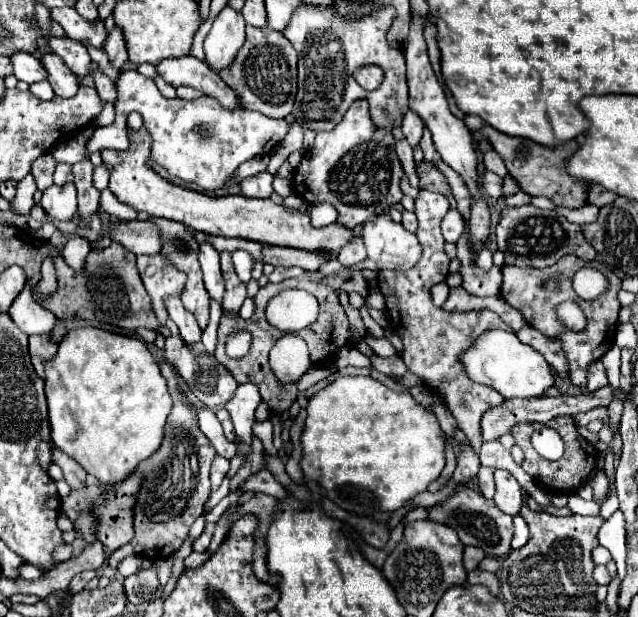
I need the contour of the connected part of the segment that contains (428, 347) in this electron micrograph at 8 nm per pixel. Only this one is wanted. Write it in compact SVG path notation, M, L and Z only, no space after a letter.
M421 190L415 200L415 214L419 220L417 238L423 244L423 254L417 266L413 266L407 272L393 272L393 270L381 270L379 272L379 290L385 296L385 308L391 318L393 332L403 342L403 362L407 364L409 372L423 378L423 384L433 390L439 398L443 398L445 406L457 420L459 428L469 438L475 452L481 448L481 430L479 420L483 412L489 406L501 404L503 398L493 390L491 386L481 386L473 382L463 366L461 366L461 354L463 350L469 350L473 342L485 332L485 330L505 330L511 332L511 328L491 310L469 310L469 312L447 312L443 308L433 306L431 302L431 286L437 282L443 282L447 278L449 268L449 256L443 250L445 238L441 234L441 218L447 214L449 202L443 194L435 194L429 190Z

